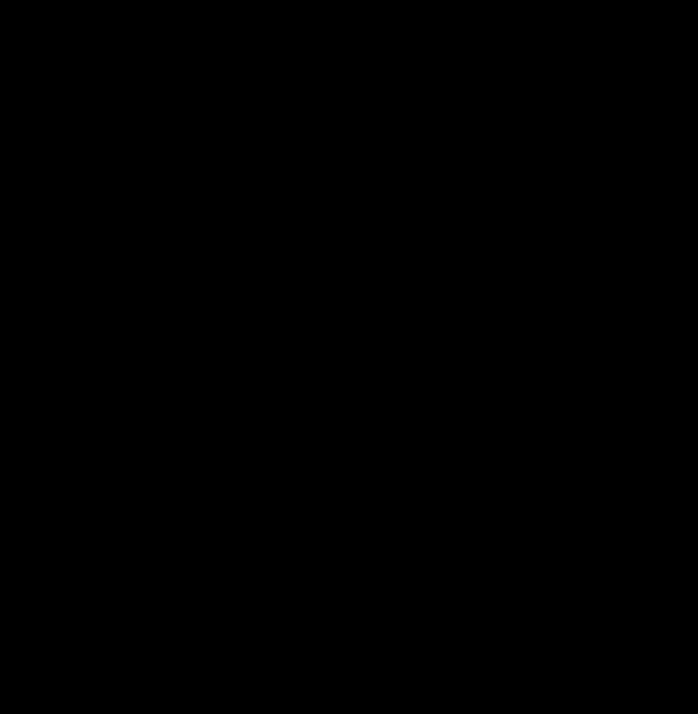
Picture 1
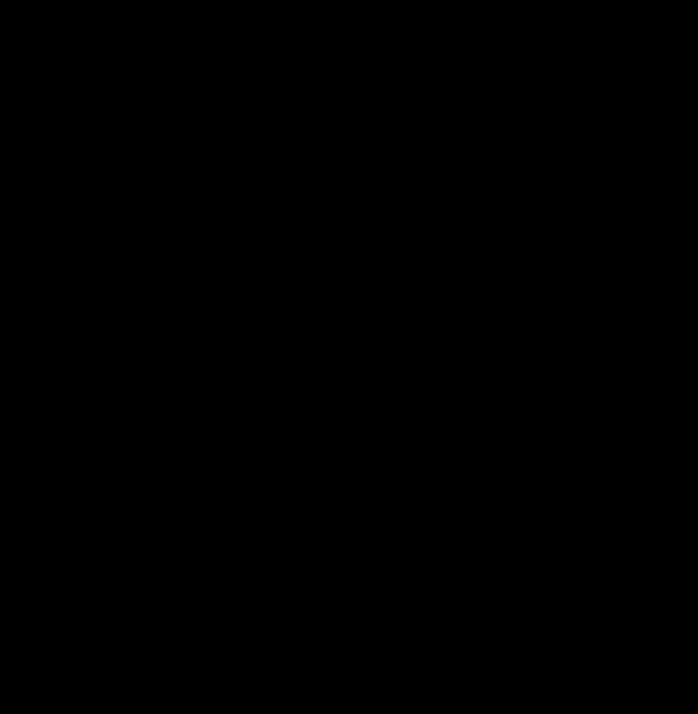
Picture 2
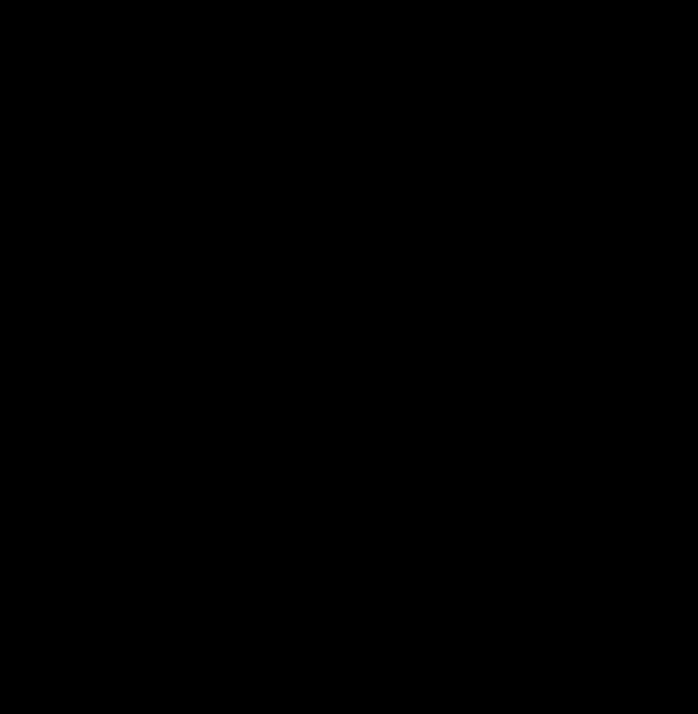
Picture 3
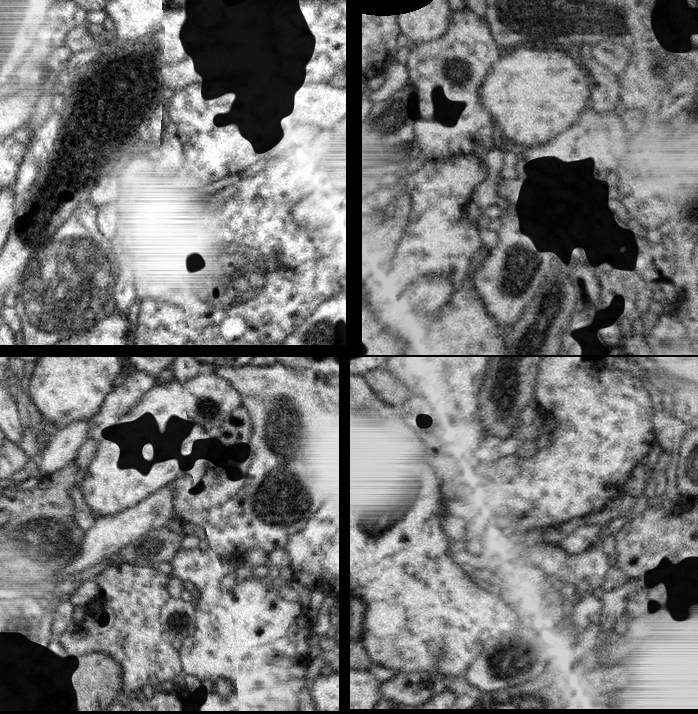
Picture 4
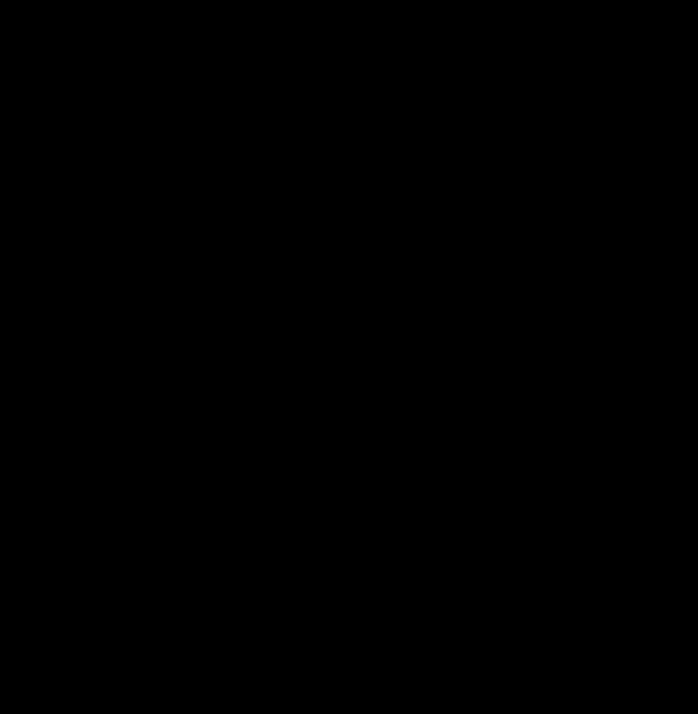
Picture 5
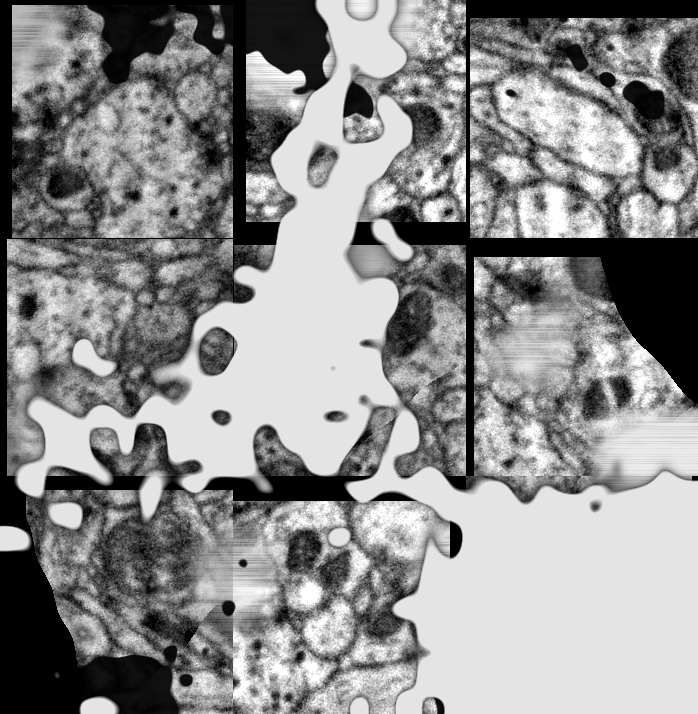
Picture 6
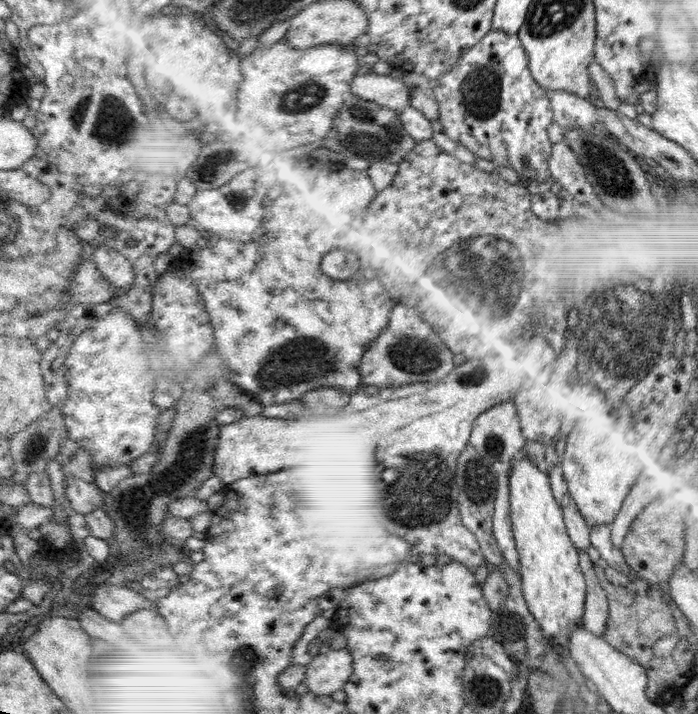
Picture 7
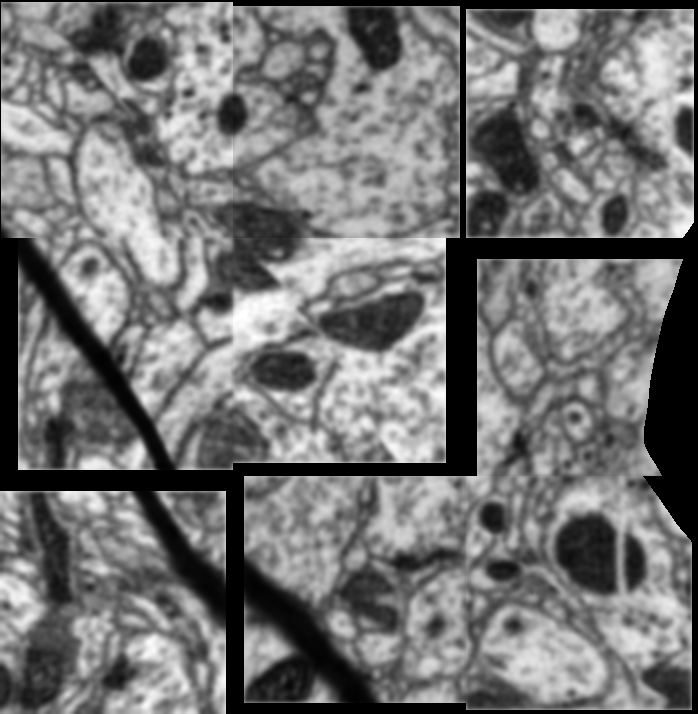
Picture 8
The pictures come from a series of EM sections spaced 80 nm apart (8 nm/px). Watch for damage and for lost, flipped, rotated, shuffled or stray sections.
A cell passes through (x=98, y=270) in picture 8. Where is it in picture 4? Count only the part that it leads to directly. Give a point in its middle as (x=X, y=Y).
(x=68, y=383)

